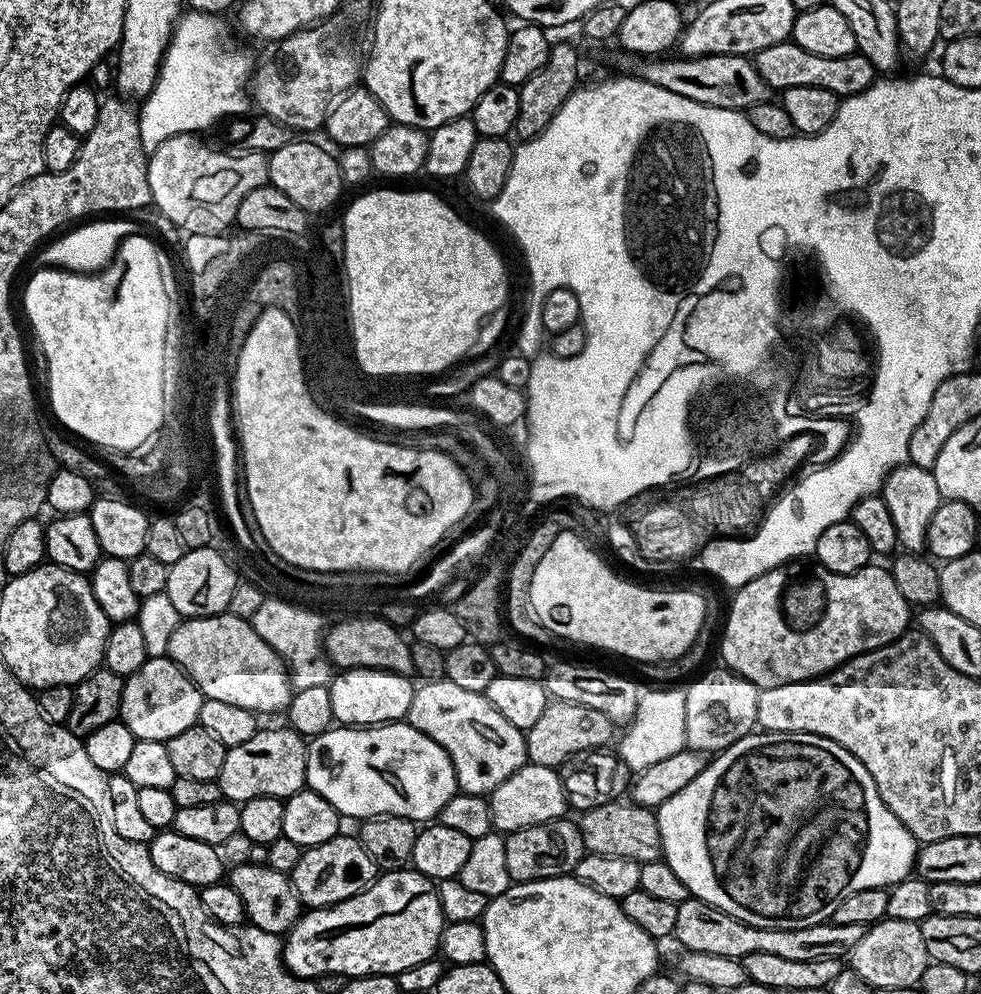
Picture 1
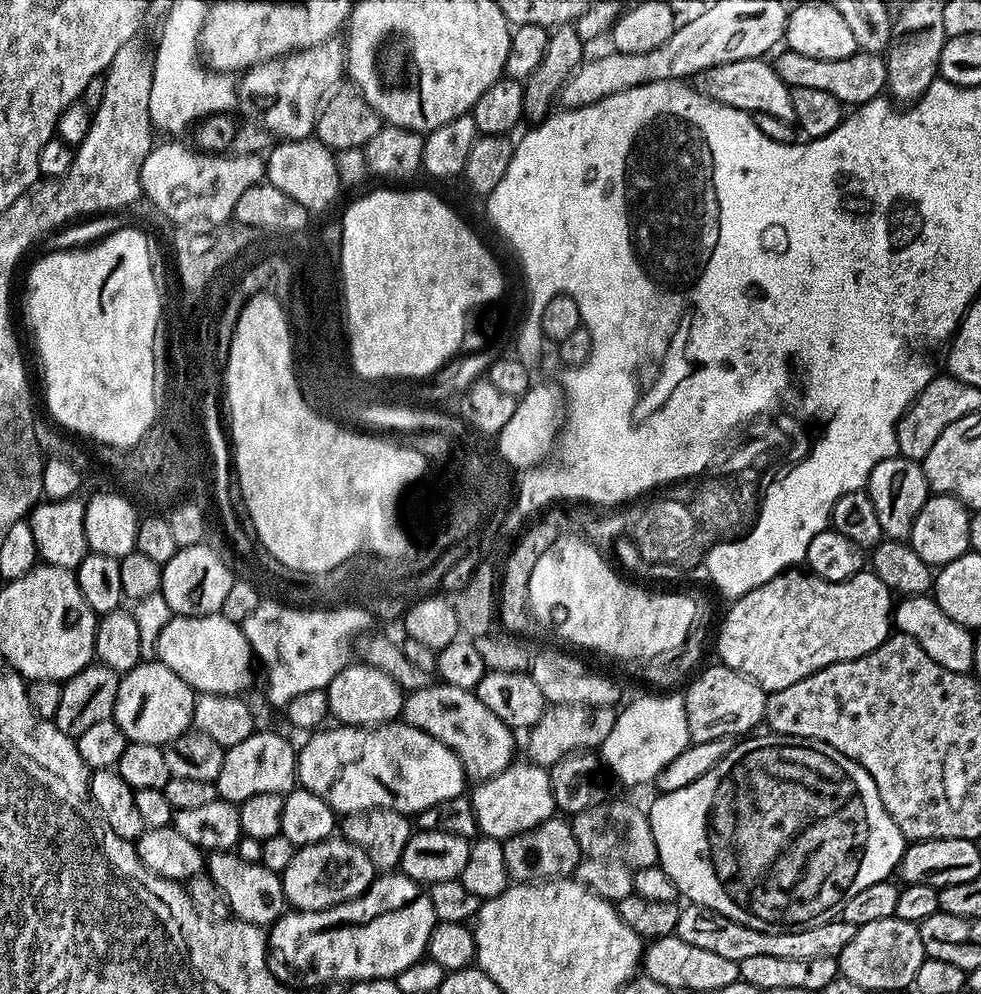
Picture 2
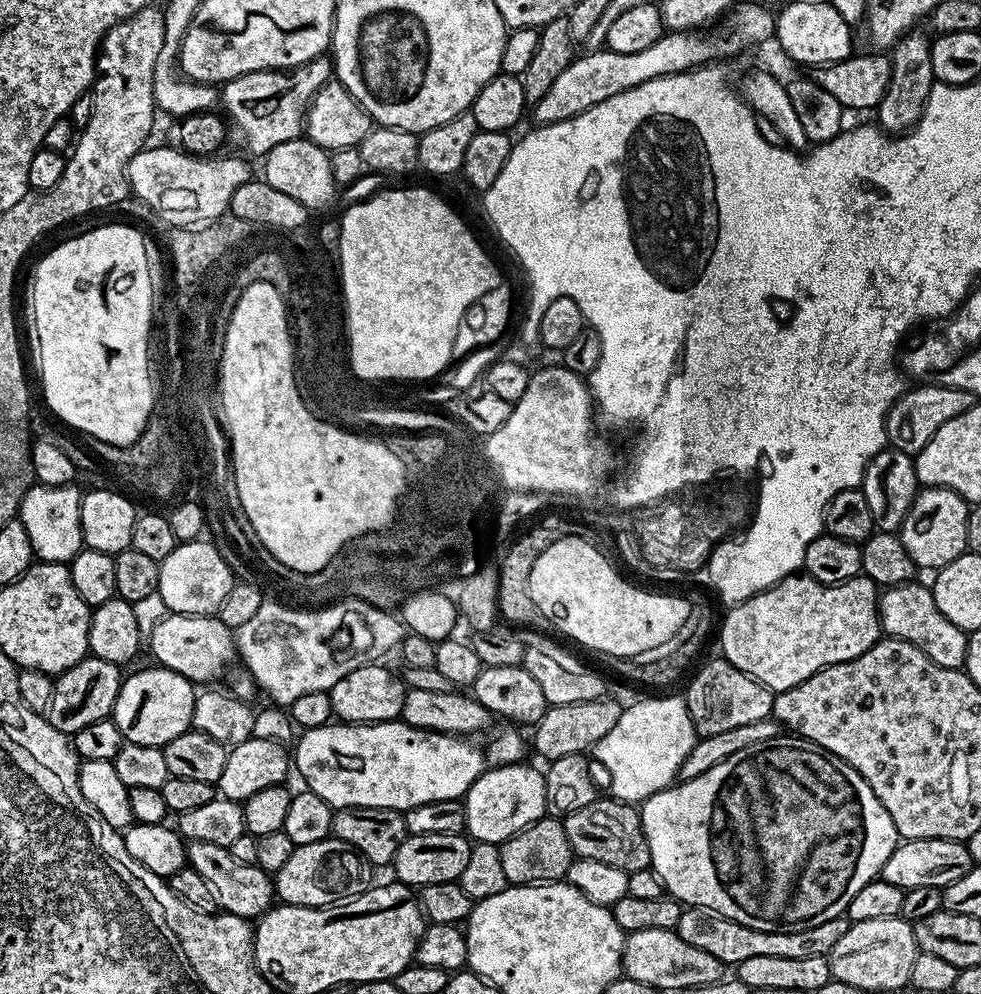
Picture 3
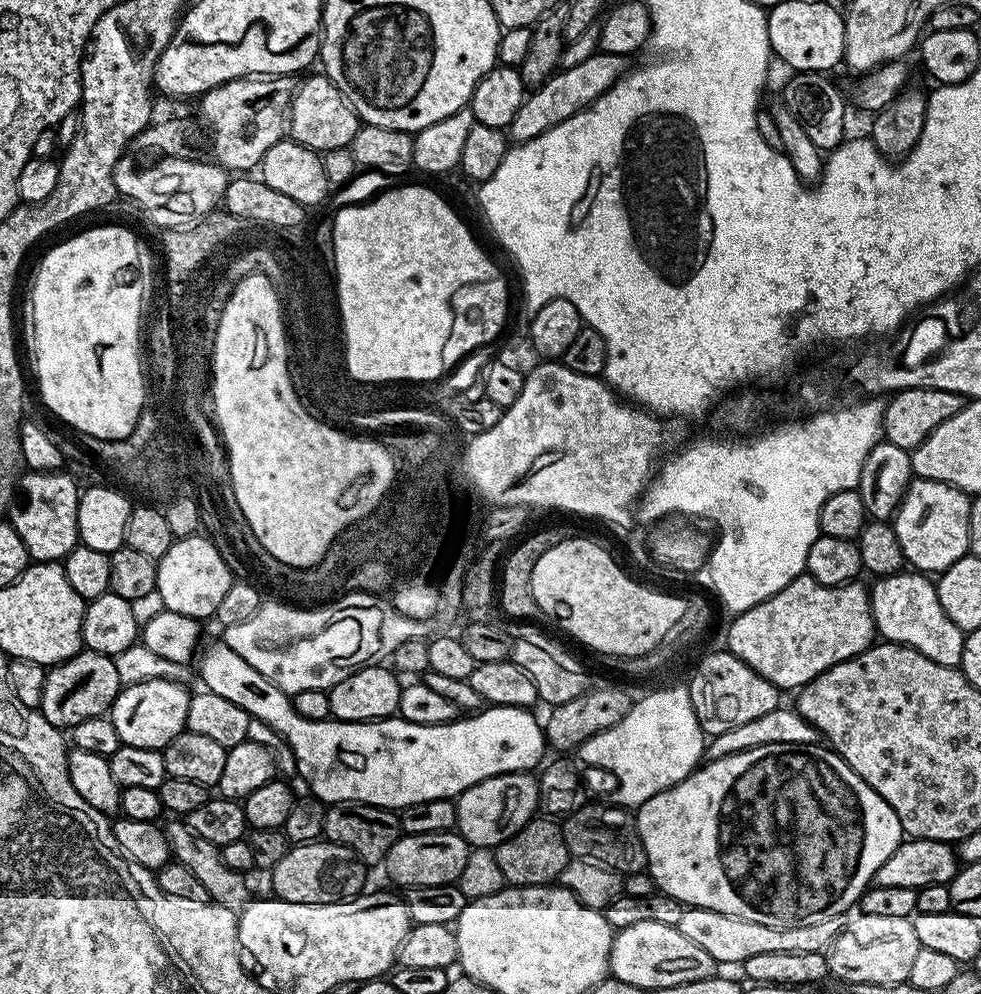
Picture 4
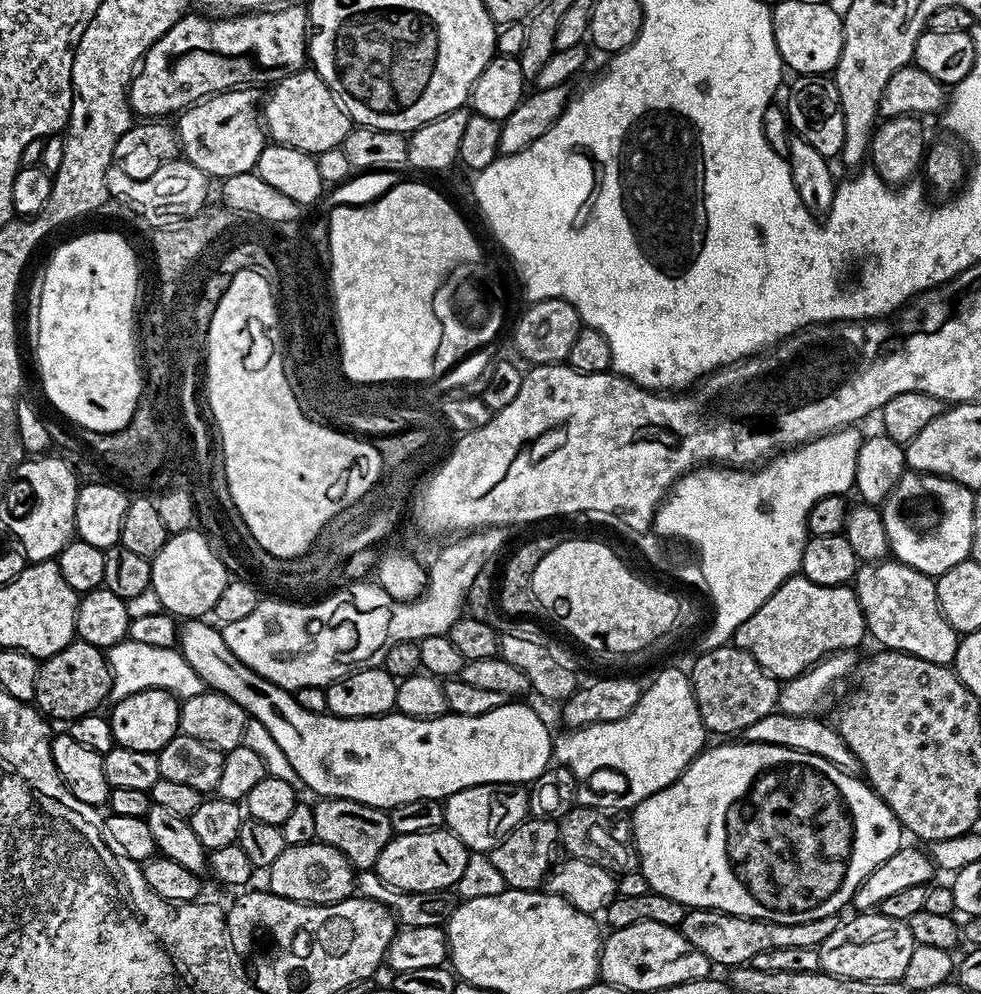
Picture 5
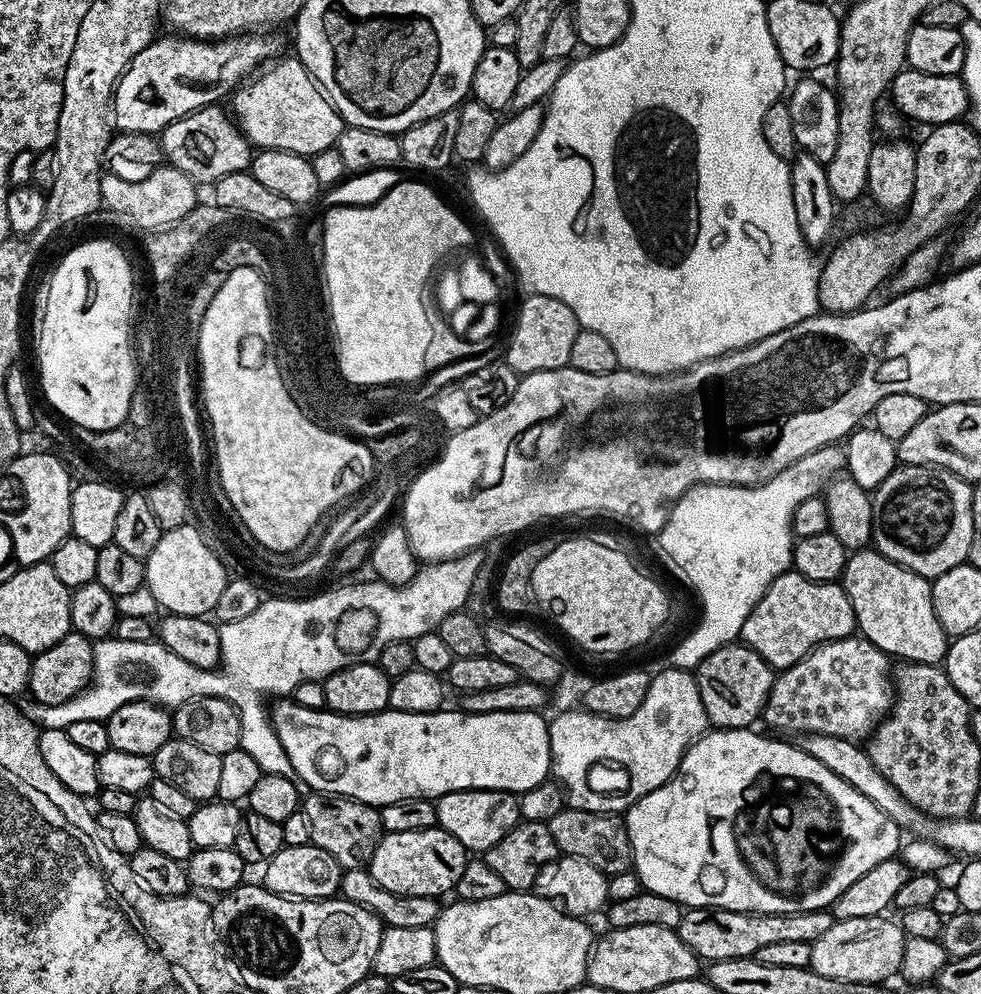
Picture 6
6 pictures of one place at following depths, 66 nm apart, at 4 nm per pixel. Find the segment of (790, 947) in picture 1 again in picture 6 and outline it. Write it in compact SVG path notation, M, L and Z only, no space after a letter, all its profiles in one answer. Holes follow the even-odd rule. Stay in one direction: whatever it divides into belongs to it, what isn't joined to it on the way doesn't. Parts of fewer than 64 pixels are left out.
M688 908L680 920L678 929L682 942L694 950L701 961L726 958L755 957L762 946L774 942L806 942L822 938L834 923L831 911L795 912L794 914L766 914L765 912L735 912L725 908Z

